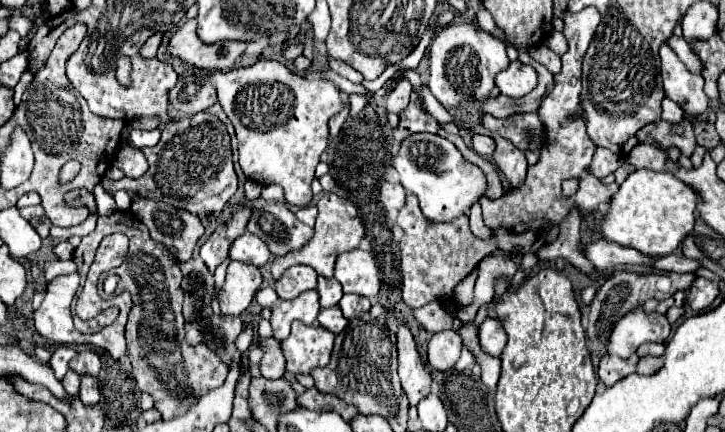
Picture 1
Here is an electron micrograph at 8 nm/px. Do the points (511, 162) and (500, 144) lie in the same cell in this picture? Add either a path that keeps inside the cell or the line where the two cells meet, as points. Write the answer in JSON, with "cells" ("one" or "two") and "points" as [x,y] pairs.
{"cells":"one","points":[[505,153]]}

